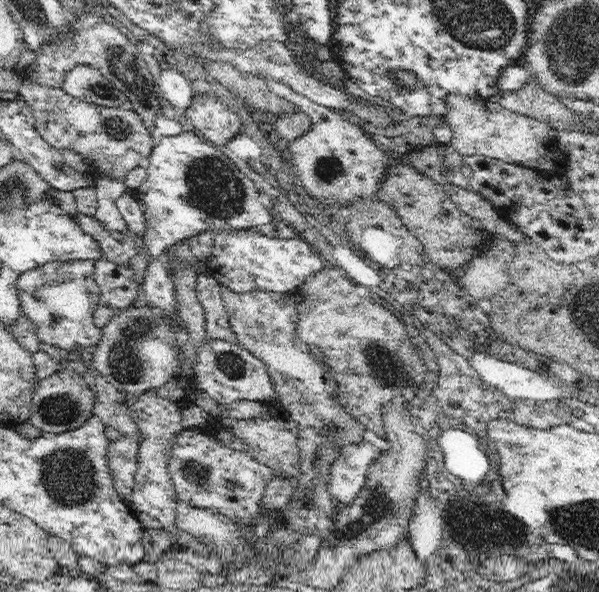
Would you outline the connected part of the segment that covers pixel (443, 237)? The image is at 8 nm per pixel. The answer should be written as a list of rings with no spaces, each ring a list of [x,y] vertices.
[[[375,136],[371,139],[376,149],[380,149],[386,159],[386,173],[378,189],[380,196],[378,201],[386,200],[396,208],[406,230],[420,240],[422,256],[426,262],[432,262],[446,272],[454,272],[458,270],[458,266],[466,270],[472,266],[472,260],[478,254],[492,248],[493,235],[488,234],[482,221],[462,214],[445,192],[442,184],[415,170],[402,156],[390,151],[387,145],[375,139]]]

